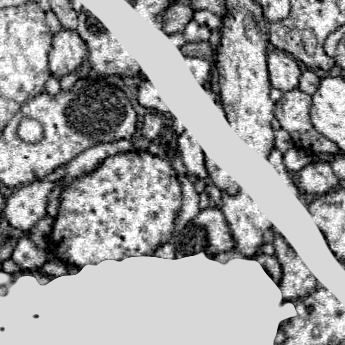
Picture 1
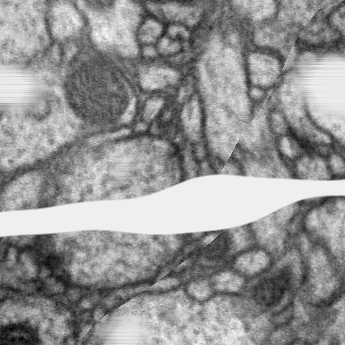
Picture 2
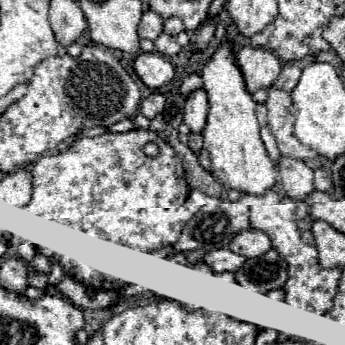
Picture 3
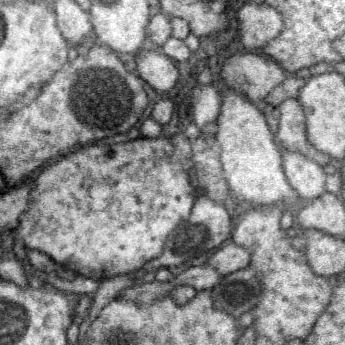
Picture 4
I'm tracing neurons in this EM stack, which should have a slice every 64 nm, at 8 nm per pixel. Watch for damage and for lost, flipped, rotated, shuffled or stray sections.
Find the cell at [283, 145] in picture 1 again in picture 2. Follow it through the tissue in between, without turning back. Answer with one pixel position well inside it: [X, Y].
[280, 126]

